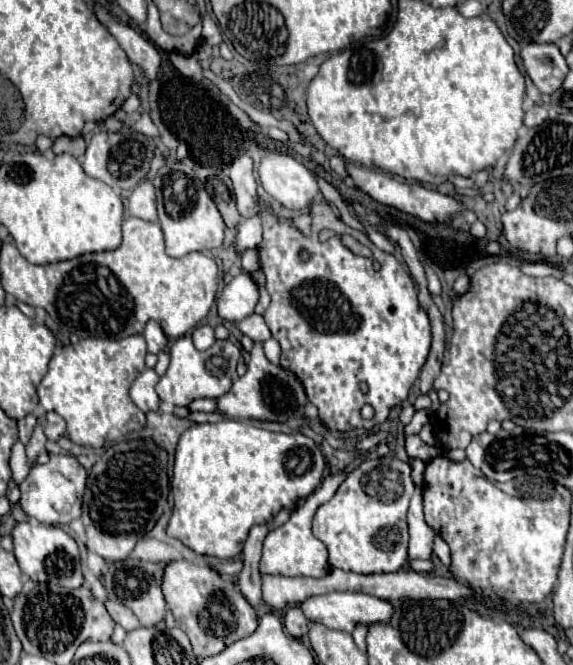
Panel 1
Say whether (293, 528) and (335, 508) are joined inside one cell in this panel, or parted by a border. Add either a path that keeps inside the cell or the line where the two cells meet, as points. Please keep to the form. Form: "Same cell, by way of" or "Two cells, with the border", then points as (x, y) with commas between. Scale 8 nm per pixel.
Two cells, with the border (331, 568), (326, 546), (312, 533), (311, 526), (316, 509), (334, 497), (340, 485), (346, 480), (348, 469)

